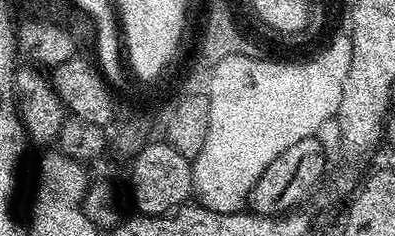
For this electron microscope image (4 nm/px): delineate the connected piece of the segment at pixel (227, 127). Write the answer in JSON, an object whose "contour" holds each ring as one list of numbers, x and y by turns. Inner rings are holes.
{"contour":[[337,40,332,48,328,49,324,57,312,65,297,65,294,61,271,61,264,57,249,58,247,55,233,54,223,59,218,65,211,69,209,74,209,106,211,107,211,123,207,127,207,144,204,151,199,151,197,157,192,158,193,167,193,193,201,208,210,209,216,213,240,213,246,208,247,202,250,200,255,183,259,179,259,175,263,175,263,171,267,171,267,167,271,167,271,163,283,151,287,151,287,147,291,147,295,143,299,143,299,139,307,139,314,136,314,126,318,125,318,121,326,120,326,114,334,109,335,105,339,105,343,99,343,83,347,80,347,70,351,68,349,63,349,47,344,40]]}

